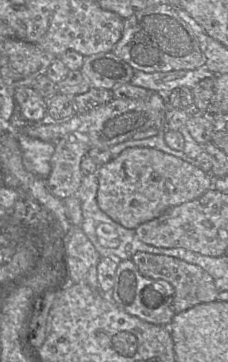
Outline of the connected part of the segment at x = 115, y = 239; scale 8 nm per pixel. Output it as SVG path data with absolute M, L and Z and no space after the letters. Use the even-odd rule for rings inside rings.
M97 173L84 175L77 190L76 196L81 201L83 221L81 225L82 231L93 244L101 257L109 257L116 262L131 259L137 252L147 252L152 254L162 254L162 247L154 247L141 241L133 229L127 229L117 222L113 221L98 206L96 201L98 189Z

